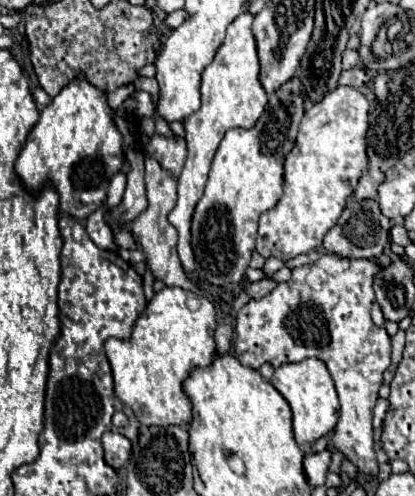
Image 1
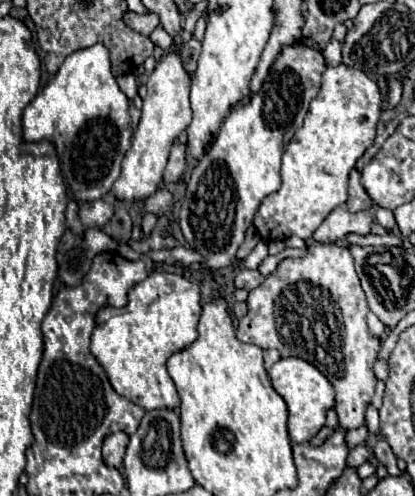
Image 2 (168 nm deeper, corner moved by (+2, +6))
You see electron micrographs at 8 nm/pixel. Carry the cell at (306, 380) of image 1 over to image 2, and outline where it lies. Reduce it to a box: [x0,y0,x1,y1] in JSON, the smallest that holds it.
[269,357,335,443]

